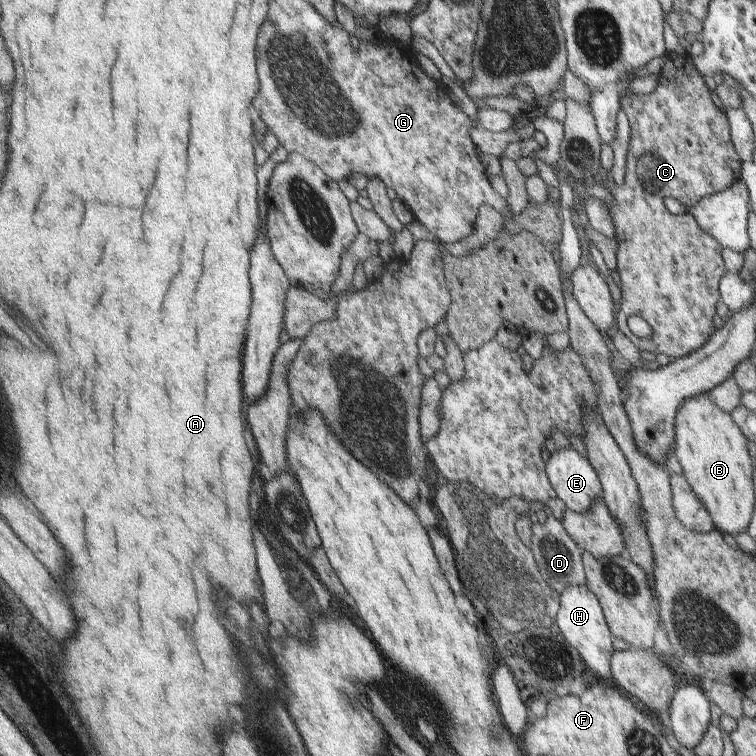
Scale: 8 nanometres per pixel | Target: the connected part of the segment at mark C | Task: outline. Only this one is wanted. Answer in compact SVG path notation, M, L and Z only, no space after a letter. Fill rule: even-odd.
M688 53L670 54L652 93L619 100L630 126L623 184L618 186L605 175L599 183L613 197L613 202L604 203L610 210L614 237L619 246L616 270L621 287L620 308L615 312L616 326L637 349L655 355L665 354L670 360L703 348L710 336L715 334L721 299L719 283L729 270L724 260L725 249L697 226L689 210L700 198L711 198L739 181L744 163L735 152L727 113L715 104L715 92L711 92L711 84L707 84L707 76L703 75L689 60ZM671 200L677 200L685 211L671 212ZM633 316L639 316L651 326L652 335L649 338L633 335L628 326L628 320Z

